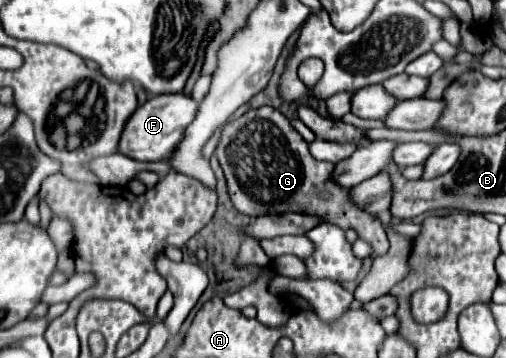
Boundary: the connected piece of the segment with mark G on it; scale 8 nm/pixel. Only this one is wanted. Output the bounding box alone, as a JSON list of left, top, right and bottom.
[214,105,388,257]

